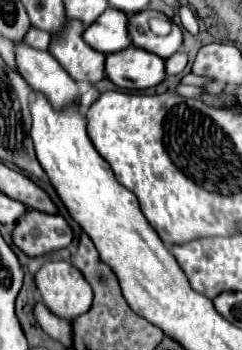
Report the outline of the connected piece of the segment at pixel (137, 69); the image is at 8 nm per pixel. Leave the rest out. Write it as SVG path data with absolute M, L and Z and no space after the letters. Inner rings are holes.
M129 46L125 52L107 56L105 74L119 88L147 90L165 80L165 62L137 46Z

